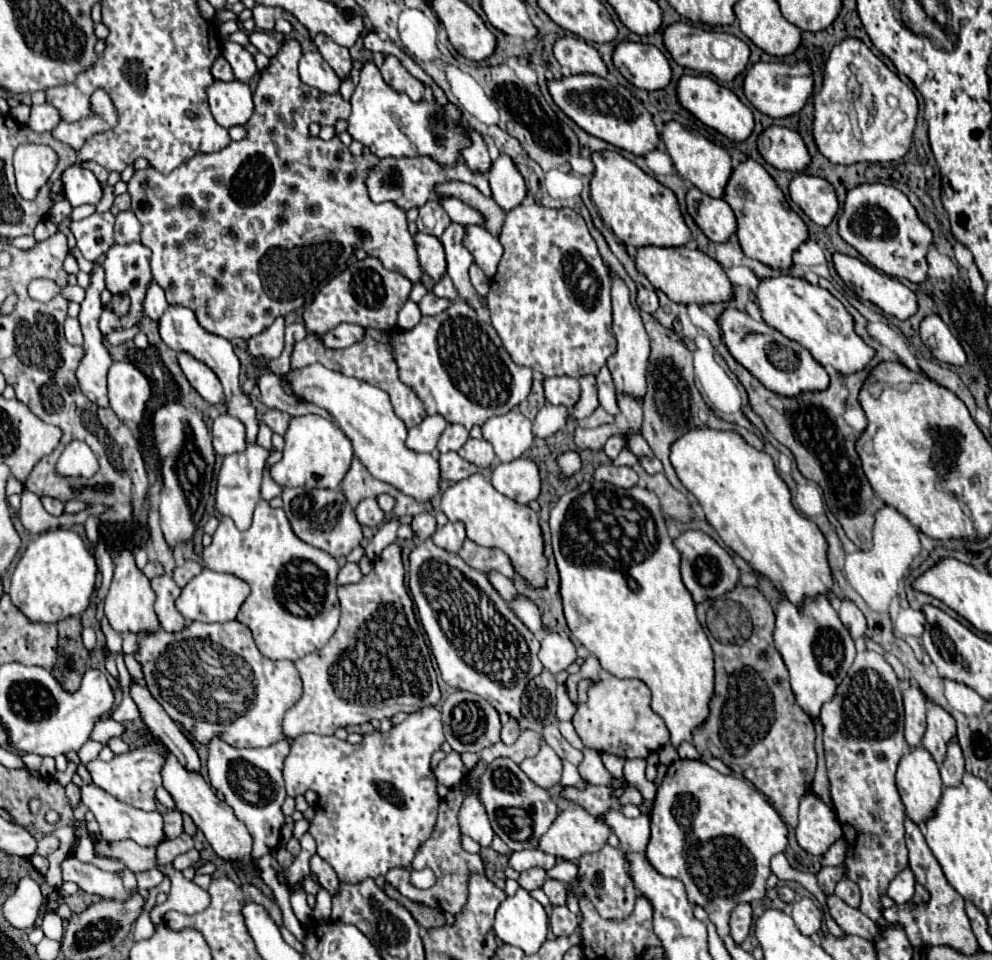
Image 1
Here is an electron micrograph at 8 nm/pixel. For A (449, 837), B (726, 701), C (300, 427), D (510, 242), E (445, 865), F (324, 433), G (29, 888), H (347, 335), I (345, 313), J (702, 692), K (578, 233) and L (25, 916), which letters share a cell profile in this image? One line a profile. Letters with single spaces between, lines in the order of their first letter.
A E
B
C F
D K
G L
H
I
J

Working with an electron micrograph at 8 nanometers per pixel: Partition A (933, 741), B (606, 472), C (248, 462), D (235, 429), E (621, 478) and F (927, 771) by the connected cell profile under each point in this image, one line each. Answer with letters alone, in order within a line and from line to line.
A
B E
C
D
F

